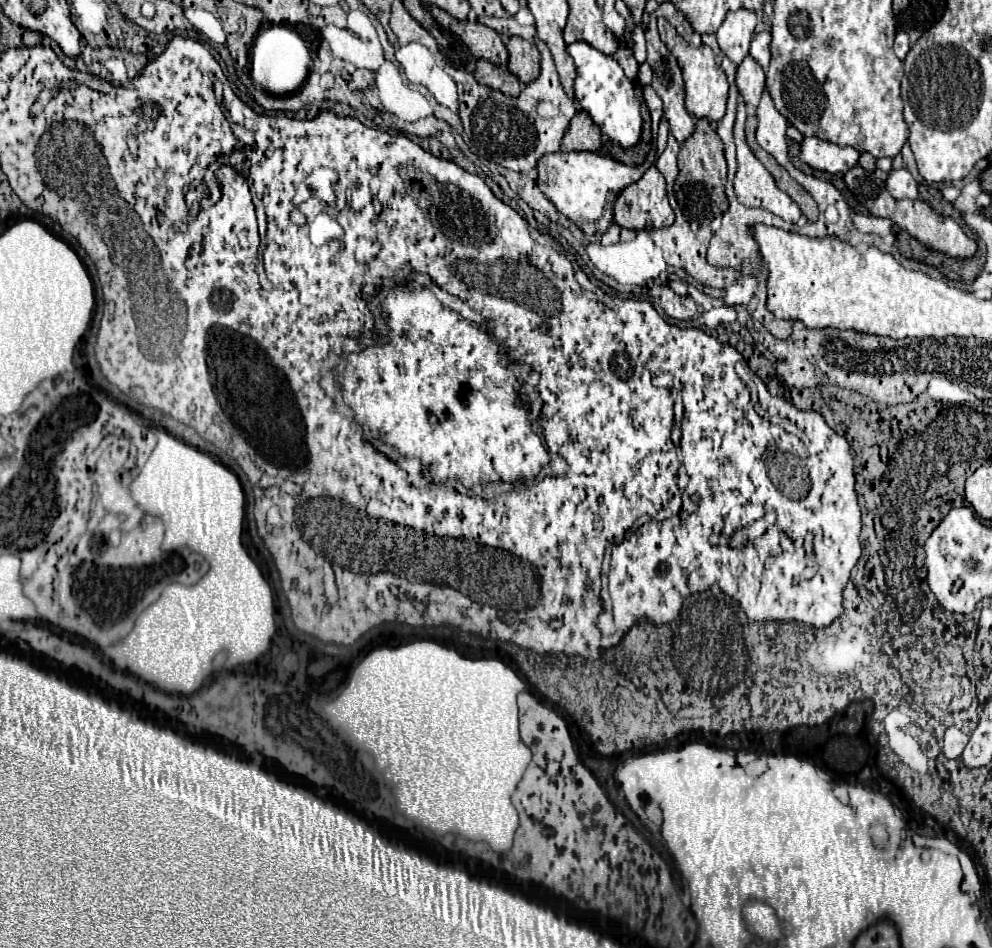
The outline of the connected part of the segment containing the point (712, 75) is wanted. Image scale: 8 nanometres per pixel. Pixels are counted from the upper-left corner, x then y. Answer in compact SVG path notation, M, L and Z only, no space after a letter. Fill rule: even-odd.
M658 18L658 30L662 42L668 46L668 50L676 56L680 62L682 74L684 74L684 84L686 84L686 110L694 118L706 118L708 122L718 122L722 120L726 112L726 98L728 98L728 82L724 70L716 64L712 50L702 44L698 48L688 46L688 42L674 30L674 26L666 18Z

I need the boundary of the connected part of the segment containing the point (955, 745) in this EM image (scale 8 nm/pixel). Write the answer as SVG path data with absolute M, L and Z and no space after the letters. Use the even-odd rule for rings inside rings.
M954 726L948 728L946 736L944 736L944 754L946 754L946 758L952 758L952 760L960 758L964 748L966 748L966 734L958 732L958 728L954 728Z

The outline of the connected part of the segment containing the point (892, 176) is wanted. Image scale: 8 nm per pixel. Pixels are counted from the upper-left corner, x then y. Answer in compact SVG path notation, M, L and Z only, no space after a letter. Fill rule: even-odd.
M900 168L900 170L888 170L888 178L886 178L886 188L888 192L902 200L902 198L912 198L916 200L918 198L918 192L916 192L916 180L912 178L912 174L906 170L906 168Z

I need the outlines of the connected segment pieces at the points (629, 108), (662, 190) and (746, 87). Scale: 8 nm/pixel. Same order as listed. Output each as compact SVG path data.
M574 42L568 48L568 54L574 58L576 64L576 78L574 78L574 96L580 102L582 110L586 110L596 126L620 144L622 148L630 148L640 140L642 132L642 116L640 116L640 102L634 94L634 84L624 76L622 68L612 56L602 54L600 50L592 48L586 42Z
M650 166L644 176L632 184L628 184L614 202L614 222L622 228L630 230L654 230L654 228L666 228L674 222L674 212L666 198L666 182L664 176L656 170L656 166Z
M746 56L738 66L736 84L744 102L750 106L758 106L764 92L764 70L754 62L752 56Z

